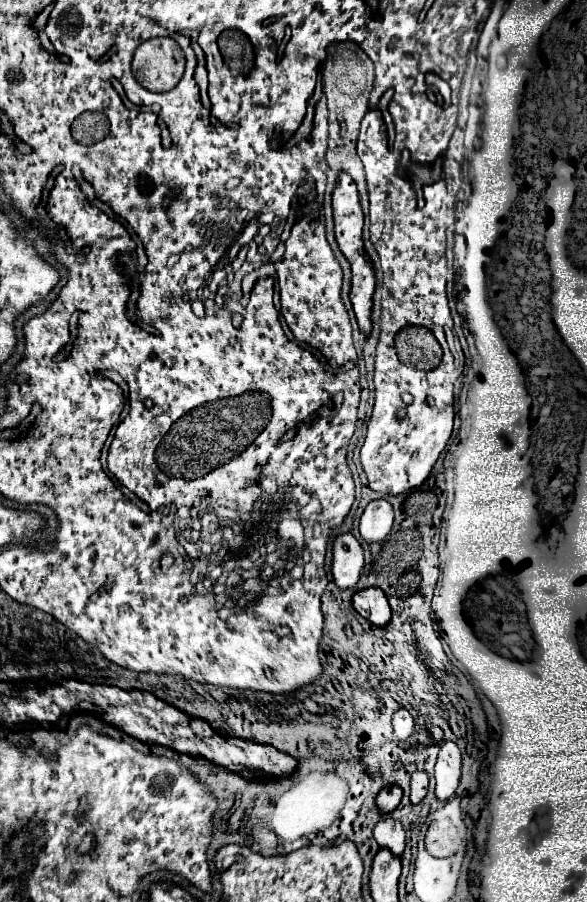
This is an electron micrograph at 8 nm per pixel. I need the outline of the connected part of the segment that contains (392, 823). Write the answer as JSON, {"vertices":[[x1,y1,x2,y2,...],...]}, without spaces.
{"vertices":[[384,818,374,828,374,838,382,848,388,848,394,856,402,856,406,850,406,830,402,822,394,818]]}

